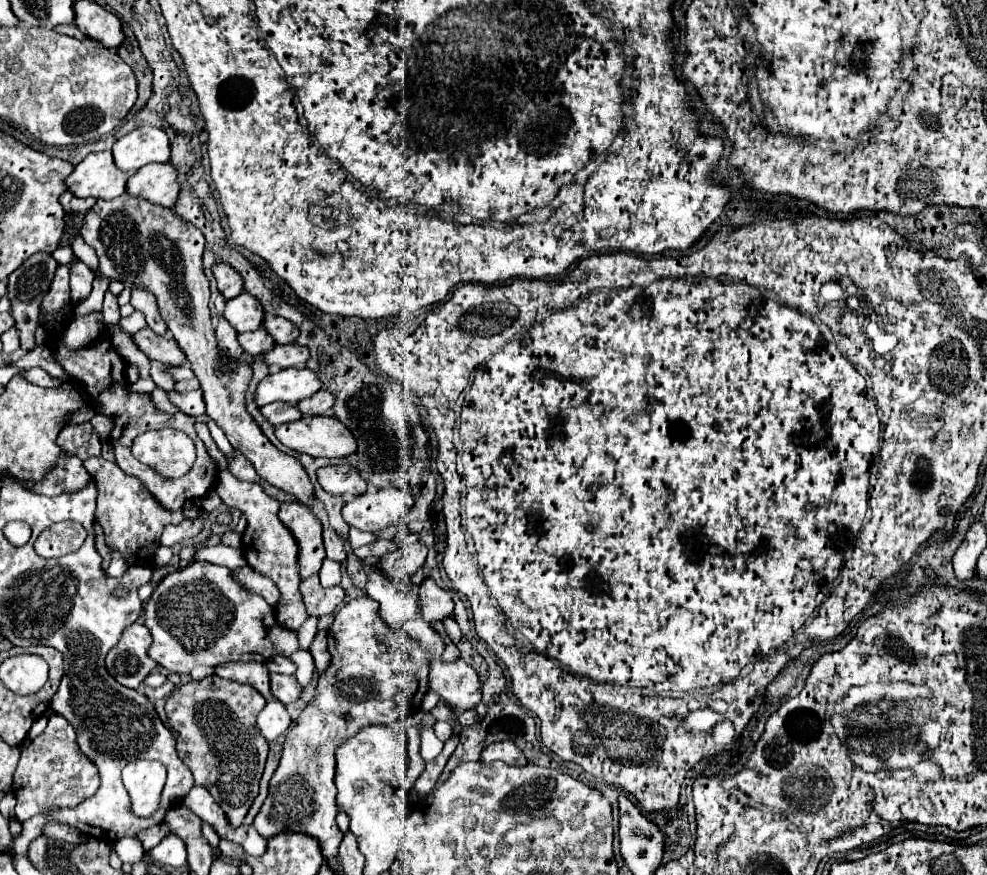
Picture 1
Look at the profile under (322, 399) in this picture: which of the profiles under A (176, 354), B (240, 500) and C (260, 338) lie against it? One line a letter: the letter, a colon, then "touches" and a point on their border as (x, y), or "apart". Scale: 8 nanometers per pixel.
A: apart
B: apart
C: apart

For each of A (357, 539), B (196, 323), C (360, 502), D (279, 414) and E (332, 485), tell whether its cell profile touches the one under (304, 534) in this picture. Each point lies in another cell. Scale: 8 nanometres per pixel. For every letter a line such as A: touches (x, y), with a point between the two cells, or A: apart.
A: apart
B: touches (302, 503)
C: apart
D: apart
E: apart

